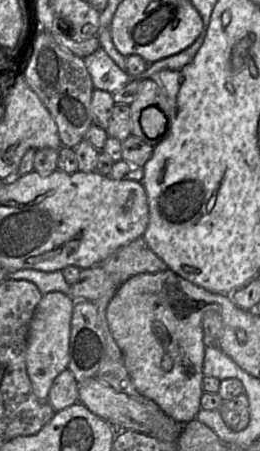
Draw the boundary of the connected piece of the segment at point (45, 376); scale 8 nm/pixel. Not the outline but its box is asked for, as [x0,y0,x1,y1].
[26,292,75,400]

